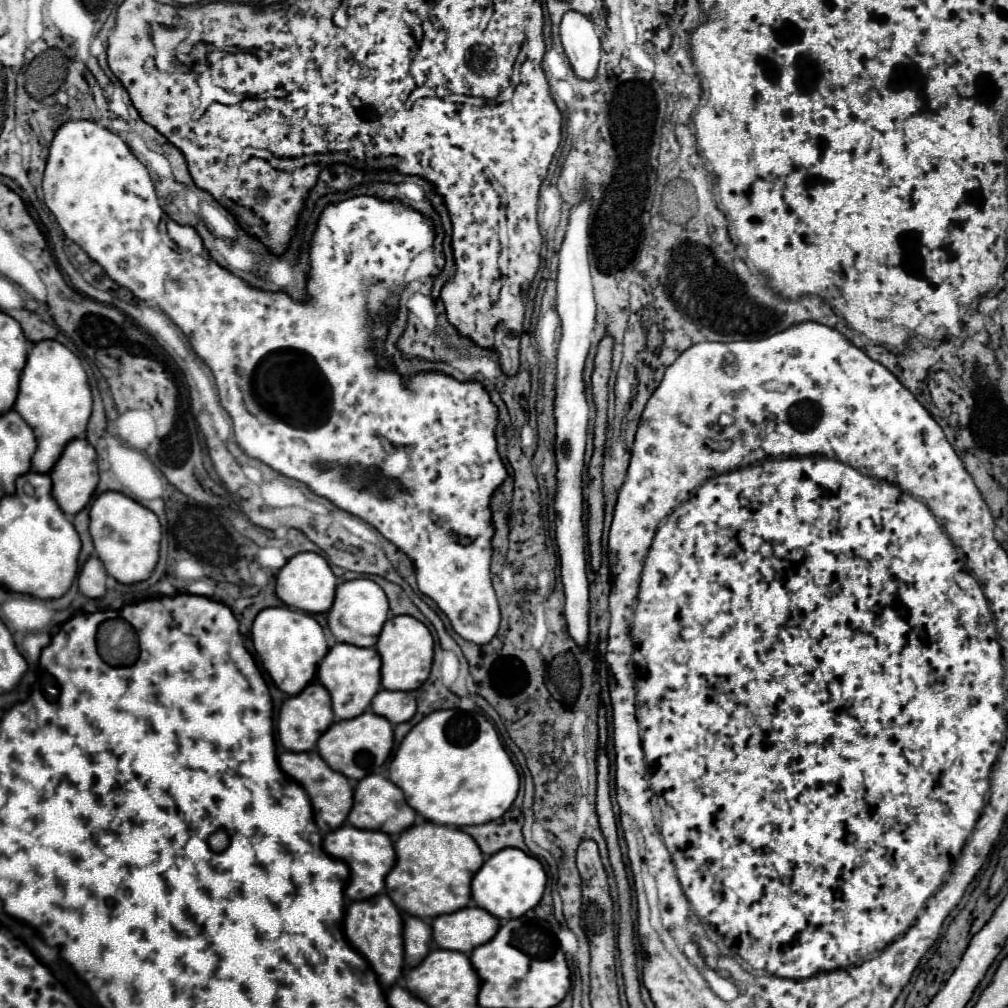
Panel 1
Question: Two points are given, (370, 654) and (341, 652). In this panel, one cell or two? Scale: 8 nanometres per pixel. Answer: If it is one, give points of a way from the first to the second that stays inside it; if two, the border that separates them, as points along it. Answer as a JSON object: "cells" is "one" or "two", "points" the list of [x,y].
{"cells":"one","points":[[356,656]]}

